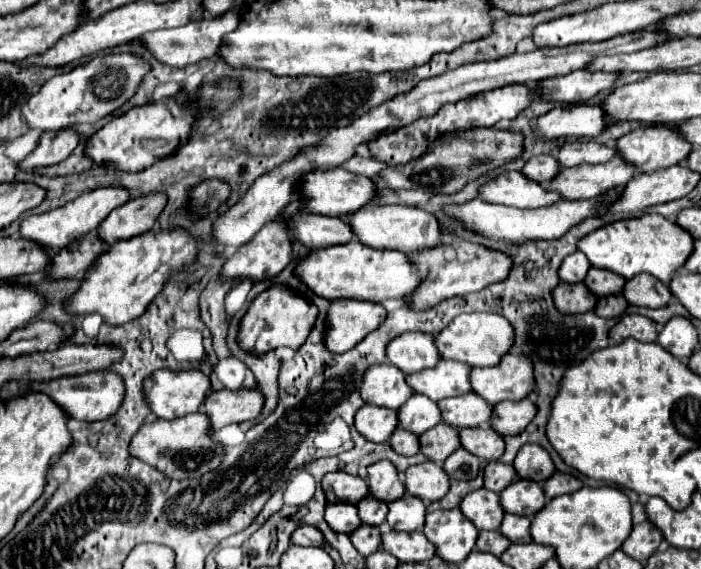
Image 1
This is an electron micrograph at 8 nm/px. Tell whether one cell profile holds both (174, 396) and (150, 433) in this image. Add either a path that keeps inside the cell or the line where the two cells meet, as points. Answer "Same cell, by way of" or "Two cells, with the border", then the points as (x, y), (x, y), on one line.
Two cells, with the border (157, 419), (175, 420), (176, 418), (183, 418), (188, 414), (193, 414), (201, 411)

